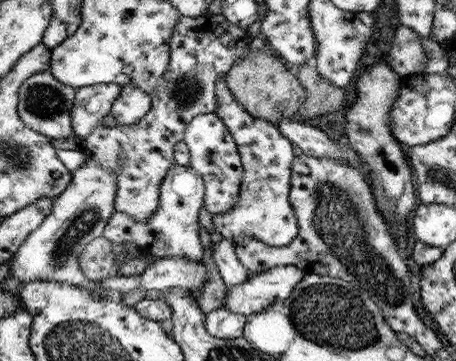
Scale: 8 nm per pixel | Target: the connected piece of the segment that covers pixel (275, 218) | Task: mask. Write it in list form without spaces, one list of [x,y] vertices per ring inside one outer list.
[[[226,77],[217,81],[217,100],[219,109],[216,114],[228,126],[239,146],[244,176],[243,191],[236,207],[223,215],[212,215],[211,223],[215,231],[225,240],[233,241],[236,237],[246,236],[269,246],[284,247],[292,244],[300,233],[297,217],[288,201],[291,161],[296,157],[292,141],[275,123],[250,114],[232,94]]]

